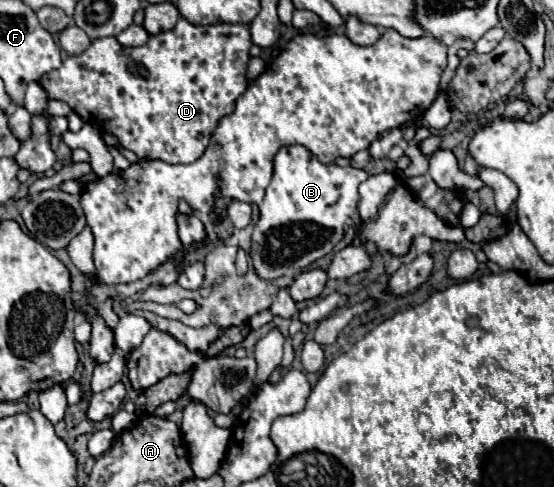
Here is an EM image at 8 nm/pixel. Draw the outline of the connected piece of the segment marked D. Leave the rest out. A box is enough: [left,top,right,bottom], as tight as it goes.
[40,17,250,163]

